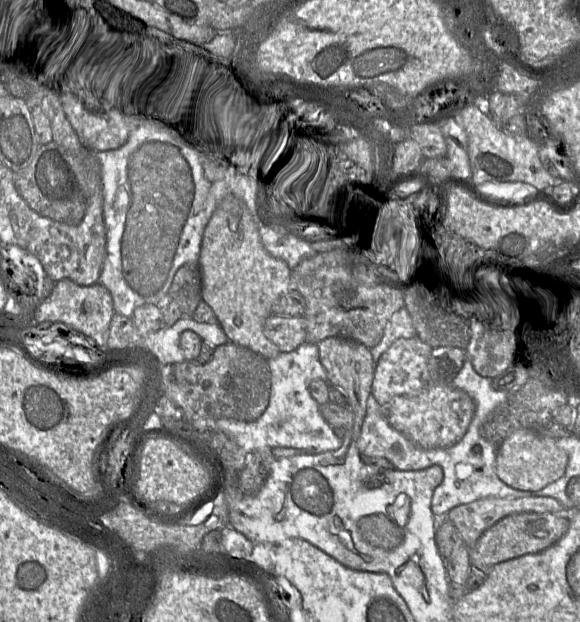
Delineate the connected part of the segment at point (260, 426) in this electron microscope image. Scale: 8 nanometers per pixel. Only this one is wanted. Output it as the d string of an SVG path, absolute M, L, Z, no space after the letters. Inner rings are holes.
M303 342L295 350L286 353L280 352L275 358L268 359L267 362L271 373L271 389L269 405L262 416L252 422L221 418L216 421L216 429L225 433L247 453L253 449L263 447L295 448L304 450L308 454L338 450L342 446L343 440L336 436L333 427L324 419L321 414L320 405L312 398L308 390L309 383L314 379L328 381L325 370L319 361L317 344Z

